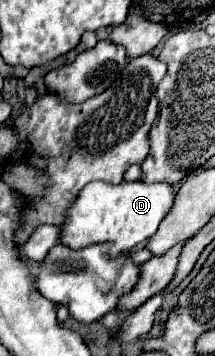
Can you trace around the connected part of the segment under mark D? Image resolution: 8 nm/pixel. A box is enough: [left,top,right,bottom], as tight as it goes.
[60,180,174,256]

